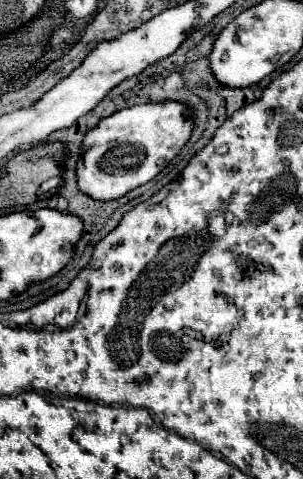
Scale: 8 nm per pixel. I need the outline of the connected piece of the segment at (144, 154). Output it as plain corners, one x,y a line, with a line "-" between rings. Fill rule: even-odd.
180,102
138,104
102,118
82,140
82,160
76,164
78,190
94,200
110,202
150,182
180,152
192,134
194,112

